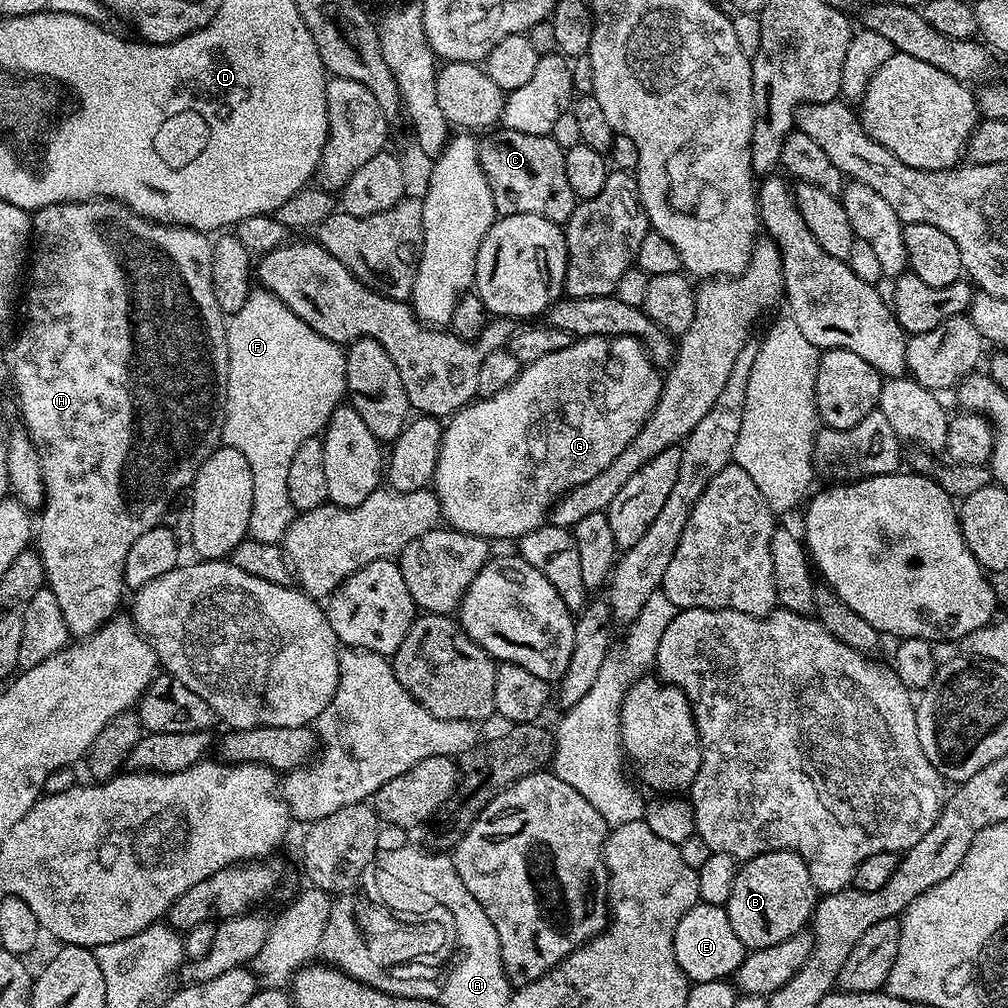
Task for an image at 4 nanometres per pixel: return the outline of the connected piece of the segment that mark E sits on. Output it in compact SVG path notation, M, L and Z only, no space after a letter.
M701 902L682 914L674 934L674 954L689 981L701 984L731 977L744 961L746 949L738 934L734 934L734 926L730 926L727 907Z

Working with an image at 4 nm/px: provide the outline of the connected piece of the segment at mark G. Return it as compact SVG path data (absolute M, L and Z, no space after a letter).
M586 336L573 339L566 350L554 350L554 354L546 354L546 358L538 358L538 362L525 364L520 373L510 386L498 390L492 396L477 398L459 412L452 413L450 419L443 425L440 433L440 449L438 450L438 462L432 475L431 487L434 489L440 503L440 514L443 523L449 528L455 528L458 532L483 536L489 542L495 540L519 541L521 536L530 534L535 528L539 528L549 519L552 505L560 497L565 496L571 488L582 486L582 482L590 482L594 474L602 474L626 446L630 446L632 439L642 430L642 426L650 418L658 398L662 394L661 369L657 368L646 354L646 350L634 338L629 336Z

